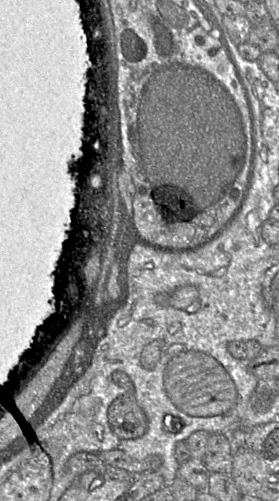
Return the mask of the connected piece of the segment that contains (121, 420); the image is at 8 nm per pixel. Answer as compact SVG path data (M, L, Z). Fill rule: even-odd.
M121 396L109 407L108 423L113 434L120 440L142 437L148 428L148 421L134 396Z

